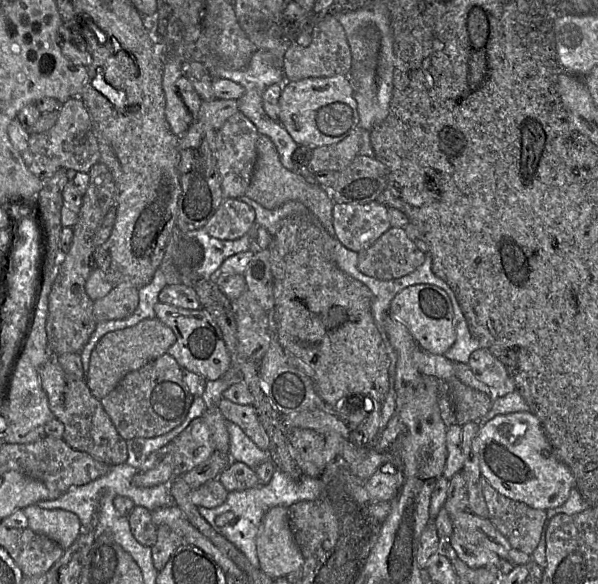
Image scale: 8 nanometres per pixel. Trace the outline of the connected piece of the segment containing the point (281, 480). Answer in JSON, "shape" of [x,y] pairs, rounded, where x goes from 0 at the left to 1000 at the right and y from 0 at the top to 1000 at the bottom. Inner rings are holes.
{"shape":[[[460,801],[448,829],[436,830],[431,827],[418,837],[383,842],[378,856],[370,865],[358,870],[331,866],[329,873],[334,884],[363,913],[376,920],[410,950],[421,969],[433,973],[433,959],[428,945],[428,920],[441,880],[460,866],[482,868],[498,858],[528,856],[535,849],[537,836],[538,822],[535,818],[520,818],[505,813],[502,820],[495,822],[477,808]],[[380,877],[386,877],[391,882],[388,892],[378,899],[366,901],[361,896],[361,887]]]}

